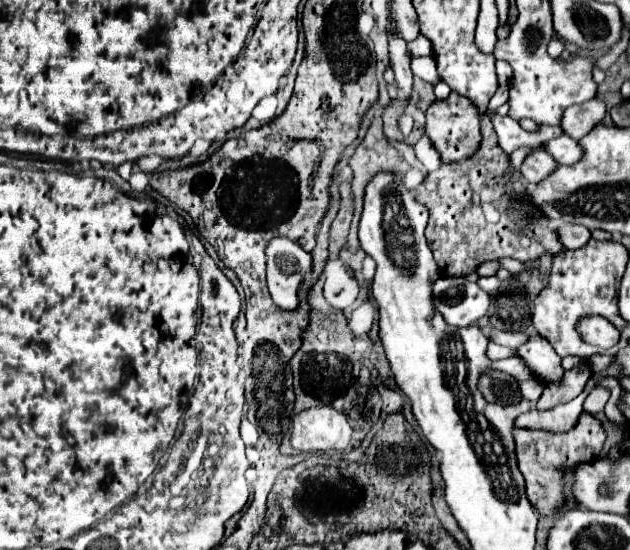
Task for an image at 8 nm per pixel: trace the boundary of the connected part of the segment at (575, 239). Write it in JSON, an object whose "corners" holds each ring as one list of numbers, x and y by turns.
{"corners":[[564,224,558,228,558,236,564,248,582,248,590,240,590,230,580,228,578,224]]}

